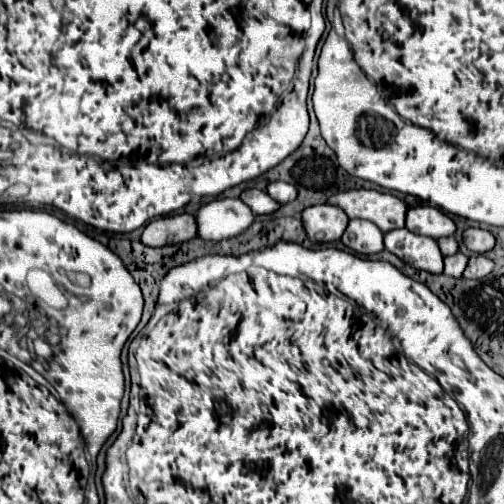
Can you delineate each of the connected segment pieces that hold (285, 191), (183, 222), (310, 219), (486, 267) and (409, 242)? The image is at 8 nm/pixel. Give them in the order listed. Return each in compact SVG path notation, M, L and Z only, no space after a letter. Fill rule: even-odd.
M270 182L268 188L266 188L266 194L270 198L274 198L276 202L280 202L280 204L288 204L288 202L292 202L296 198L298 192L296 192L294 186L290 186L286 182Z
M180 214L180 216L168 216L168 218L152 220L144 228L140 240L146 246L160 248L160 246L166 246L166 244L178 244L178 242L192 240L194 236L196 236L194 216Z
M330 204L310 206L302 212L302 226L312 244L340 240L348 226L348 220L350 218L344 214L344 210Z
M472 256L470 260L468 260L468 266L466 266L466 270L464 270L464 278L484 278L484 276L488 276L490 272L494 270L494 262L492 260L488 260L486 256Z
M406 228L392 230L384 234L384 246L388 252L396 254L402 262L414 266L416 270L440 274L444 268L444 256L440 254L436 240L428 236L416 236Z

